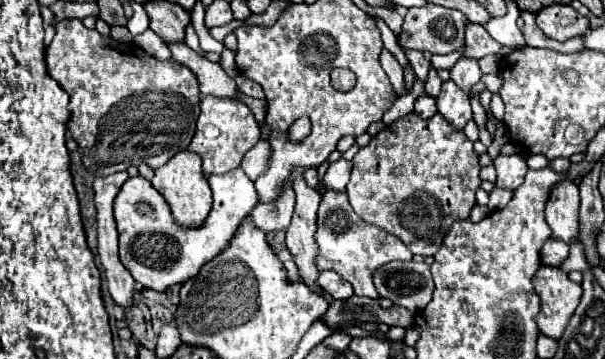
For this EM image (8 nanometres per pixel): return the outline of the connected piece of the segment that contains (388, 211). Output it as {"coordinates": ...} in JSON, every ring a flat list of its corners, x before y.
{"coordinates":[[409,113,377,133,367,147,359,149,353,159,351,179,347,183,351,207,363,221,387,229,405,241,413,253,423,257,435,255,451,225,469,217,469,211,475,205,475,191,481,187,479,155,465,133,453,131,455,129,451,129,451,125,447,125,439,113,431,119,421,119,417,113]]}

